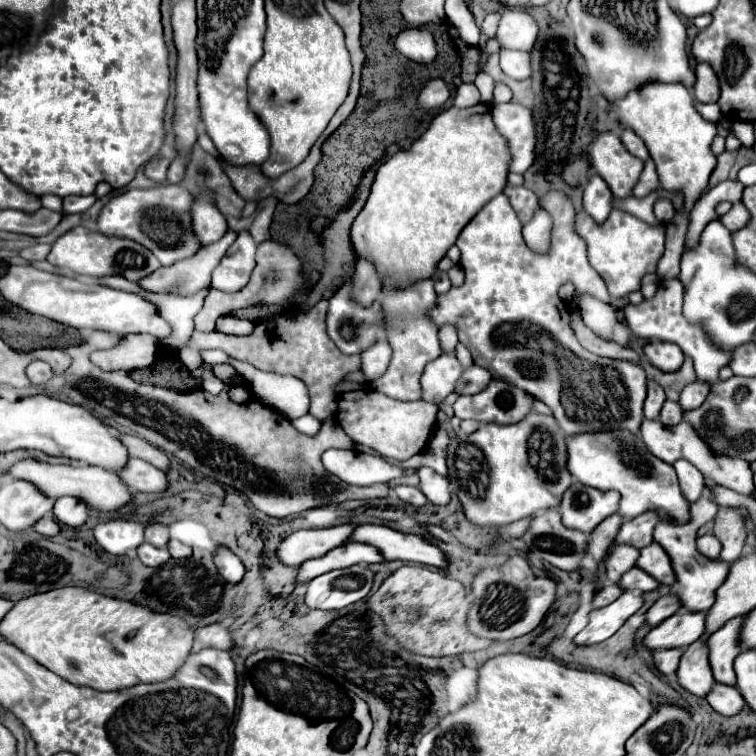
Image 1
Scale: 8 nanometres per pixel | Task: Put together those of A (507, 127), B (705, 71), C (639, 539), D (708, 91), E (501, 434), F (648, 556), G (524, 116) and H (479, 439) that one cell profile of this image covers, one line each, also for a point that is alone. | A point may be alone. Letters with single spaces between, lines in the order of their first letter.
A G
B D
C
E H
F

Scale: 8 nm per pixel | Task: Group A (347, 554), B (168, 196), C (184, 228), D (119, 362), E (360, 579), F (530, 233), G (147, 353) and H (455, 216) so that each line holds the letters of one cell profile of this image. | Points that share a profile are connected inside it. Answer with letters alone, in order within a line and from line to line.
A
B C
D G
E
F
H

